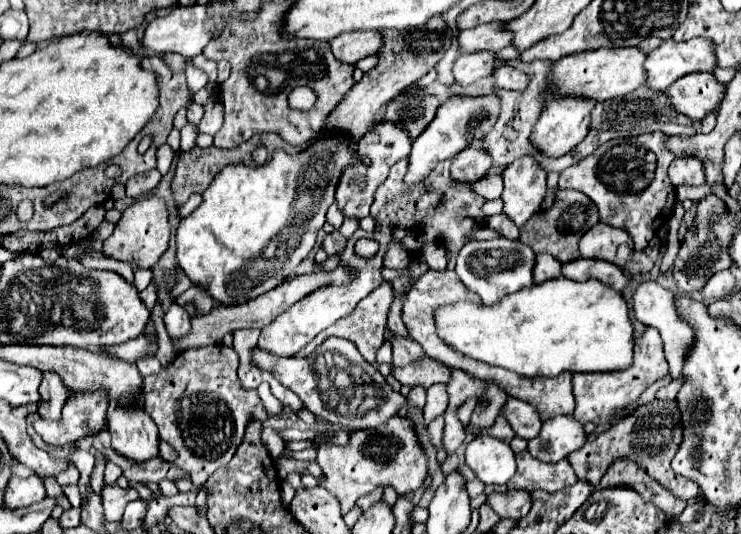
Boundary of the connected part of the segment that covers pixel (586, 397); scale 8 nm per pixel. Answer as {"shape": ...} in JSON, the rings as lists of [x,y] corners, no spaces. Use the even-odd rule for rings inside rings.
{"shape":[[[648,328],[640,340],[636,340],[636,352],[634,352],[634,362],[628,370],[624,372],[608,372],[608,374],[574,374],[572,384],[574,384],[574,398],[576,398],[576,420],[580,424],[606,424],[612,422],[622,410],[626,410],[630,404],[634,404],[642,392],[654,384],[658,378],[664,378],[668,374],[668,362],[664,358],[662,350],[662,340],[656,328]]]}

